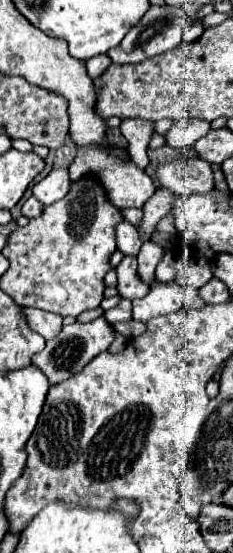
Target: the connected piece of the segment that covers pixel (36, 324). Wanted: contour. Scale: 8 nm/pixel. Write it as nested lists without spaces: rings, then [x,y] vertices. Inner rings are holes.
[[[24,309],[28,325],[32,331],[40,333],[46,341],[54,339],[60,331],[62,331],[62,317],[60,315],[52,315],[48,311],[38,311],[38,309]]]

